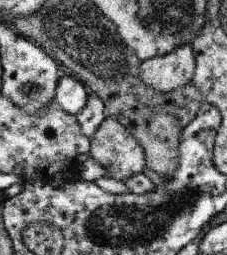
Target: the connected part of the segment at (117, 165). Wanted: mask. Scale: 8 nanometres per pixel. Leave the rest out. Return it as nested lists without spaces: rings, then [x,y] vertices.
[[[108,114],[90,138],[90,158],[107,169],[104,177],[123,183],[147,169],[141,143]]]

